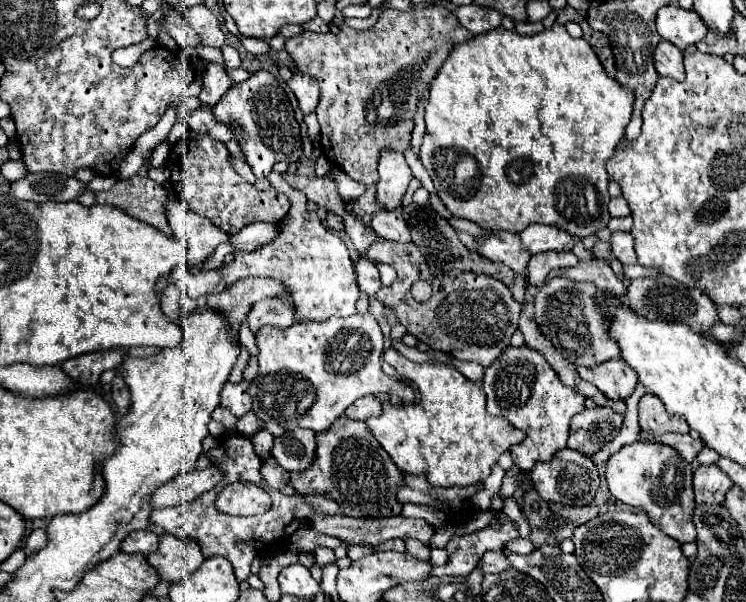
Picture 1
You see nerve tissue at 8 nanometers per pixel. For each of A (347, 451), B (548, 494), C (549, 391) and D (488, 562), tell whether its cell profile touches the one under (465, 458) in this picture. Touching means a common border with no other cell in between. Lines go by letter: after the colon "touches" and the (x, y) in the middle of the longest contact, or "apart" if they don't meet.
A: touches (383, 448)
B: apart
C: touches (505, 419)
D: apart

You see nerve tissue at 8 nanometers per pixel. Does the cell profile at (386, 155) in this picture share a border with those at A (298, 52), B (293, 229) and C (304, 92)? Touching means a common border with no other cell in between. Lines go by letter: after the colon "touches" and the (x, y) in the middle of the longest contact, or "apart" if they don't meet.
A: touches (379, 158)
B: apart
C: apart

